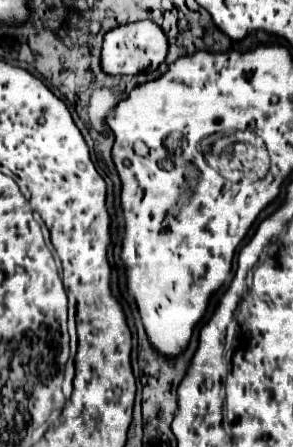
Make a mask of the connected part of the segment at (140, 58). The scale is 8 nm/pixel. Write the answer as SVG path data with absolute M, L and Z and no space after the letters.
M141 20L125 26L117 26L111 32L105 34L103 52L101 52L101 64L107 74L141 74L141 72L153 72L157 70L169 54L169 42L163 34L161 26L157 26L151 20Z

